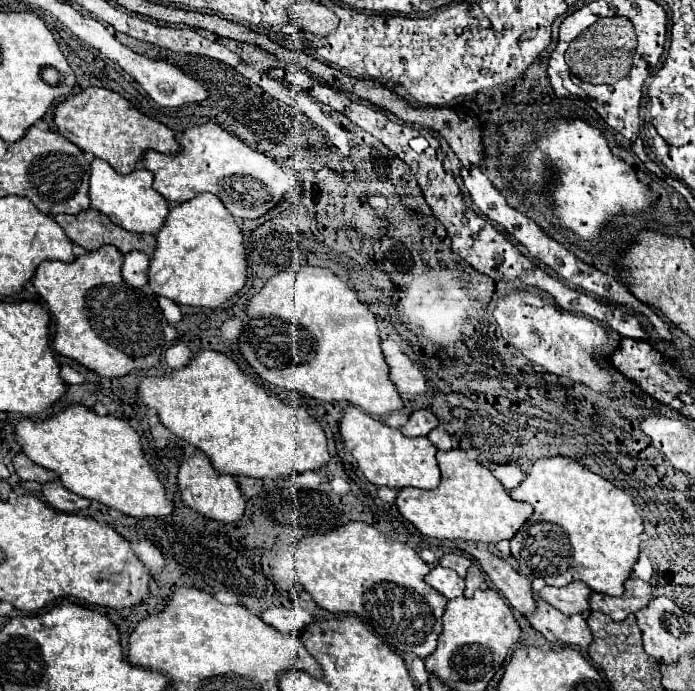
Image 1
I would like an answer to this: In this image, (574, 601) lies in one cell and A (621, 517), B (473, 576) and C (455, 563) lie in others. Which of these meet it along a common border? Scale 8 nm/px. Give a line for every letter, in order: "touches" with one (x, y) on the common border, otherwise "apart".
A: touches (571, 583)
B: apart
C: apart

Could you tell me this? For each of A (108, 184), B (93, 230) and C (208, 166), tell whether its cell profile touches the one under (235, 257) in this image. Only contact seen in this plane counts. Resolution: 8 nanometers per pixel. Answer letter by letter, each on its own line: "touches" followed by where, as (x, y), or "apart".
A: touches (164, 220)
B: touches (155, 244)
C: touches (216, 197)

